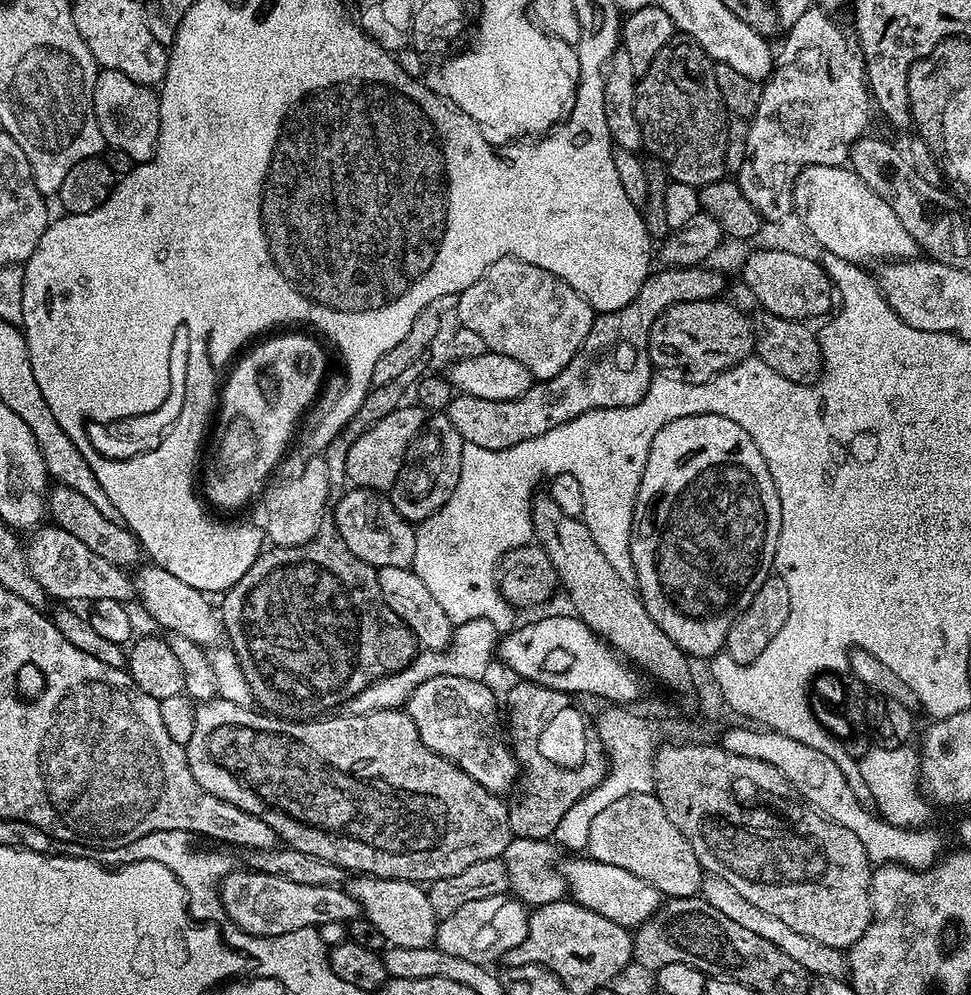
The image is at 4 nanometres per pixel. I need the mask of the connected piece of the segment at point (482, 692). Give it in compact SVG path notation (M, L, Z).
M430 678L430 682L422 682L414 694L410 694L406 705L408 717L414 722L422 742L434 754L446 758L451 764L456 764L474 782L486 786L486 790L497 794L505 794L512 788L512 783L517 783L521 775L520 765L517 764L512 754L509 741L506 739L505 729L502 727L502 708L483 684L482 680L471 680L470 678Z

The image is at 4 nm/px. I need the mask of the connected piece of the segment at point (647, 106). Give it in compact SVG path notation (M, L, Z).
M685 36L675 37L670 43L658 52L657 57L650 64L649 70L644 72L637 81L635 94L635 118L638 119L638 124L642 127L643 149L651 157L663 162L668 171L668 175L672 180L684 182L687 185L692 185L696 189L701 189L710 182L716 182L725 177L725 170L728 170L727 153L728 153L728 115L724 108L724 103L721 98L721 91L718 90L717 76L715 63L696 43Z

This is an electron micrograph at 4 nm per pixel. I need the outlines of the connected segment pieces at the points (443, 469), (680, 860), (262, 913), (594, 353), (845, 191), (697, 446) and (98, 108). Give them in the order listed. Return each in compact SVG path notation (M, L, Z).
M436 414L427 421L406 450L402 470L390 489L394 510L402 514L404 520L419 522L430 518L447 502L450 494L454 494L454 486L458 486L460 477L464 445L447 415Z
M630 794L626 798L618 798L618 802L610 802L606 810L599 812L590 822L590 842L586 849L587 855L598 862L606 862L610 866L619 866L621 870L630 870L642 882L650 882L660 892L661 897L675 898L677 896L694 896L700 891L702 869L690 842L666 818L666 810L662 810L662 802L655 794Z
M233 870L220 881L218 891L229 921L251 936L290 934L290 930L319 928L328 922L346 926L362 916L360 903L343 887L301 886L265 872Z
M664 266L661 269L644 279L634 302L622 306L622 310L601 312L593 319L590 334L586 334L574 358L570 358L568 365L554 378L533 383L522 398L506 402L490 402L490 398L468 400L468 420L472 420L472 440L476 440L473 446L497 452L546 434L546 430L554 430L554 426L570 422L578 418L578 414L637 404L646 394L654 375L648 343L656 319L678 302L715 300L724 288L723 278L711 272L708 266Z
M809 164L796 175L792 207L821 249L848 264L910 260L917 255L914 238L910 238L902 222L898 222L894 210L890 210L851 167Z
M694 414L693 416L683 416L677 420L666 422L666 426L662 426L662 430L658 430L658 434L654 434L654 442L650 446L650 454L646 458L646 470L640 479L640 488L636 491L636 507L632 521L632 557L634 558L634 570L636 571L634 584L639 591L640 601L646 606L646 614L650 614L650 618L654 618L654 622L658 622L658 626L664 631L666 638L670 638L670 642L678 645L689 658L696 658L696 656L711 658L727 645L730 626L747 610L750 602L754 602L754 594L758 594L762 582L766 582L766 578L773 575L779 537L780 503L778 502L778 490L774 486L774 478L770 478L770 470L766 466L766 458L762 458L762 450L758 450L758 446L754 446L754 438L750 438L750 434L746 434L746 430L742 430L742 426L738 426L738 422L734 422L730 418L722 418L718 414Z
M103 69L94 86L94 114L108 148L130 154L133 162L143 162L156 155L160 133L160 98L147 84L135 84L118 70Z

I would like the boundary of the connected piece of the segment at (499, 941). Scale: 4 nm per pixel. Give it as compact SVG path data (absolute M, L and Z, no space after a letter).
M511 894L495 896L494 898L478 898L478 902L466 902L454 914L443 917L436 925L435 947L446 950L446 954L454 954L457 958L466 958L466 962L474 962L485 966L495 965L495 960L507 957L510 950L514 950L528 937L529 909Z

